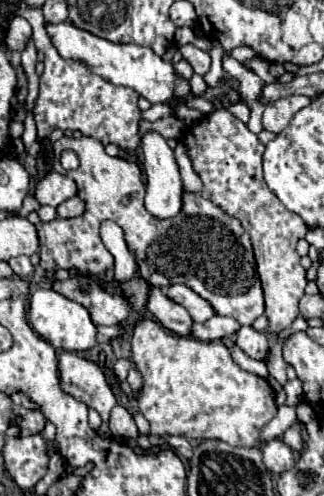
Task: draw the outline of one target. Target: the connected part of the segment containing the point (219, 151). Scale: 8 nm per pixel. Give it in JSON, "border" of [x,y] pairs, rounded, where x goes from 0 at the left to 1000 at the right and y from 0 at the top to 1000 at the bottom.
{"border":[[[660,222],[574,262],[568,290],[599,343],[630,367],[623,395],[654,403],[710,435],[728,435],[778,480],[784,520],[796,532],[796,556],[815,581],[827,673],[858,673],[907,649],[920,637],[920,609],[944,581],[944,544],[926,536],[914,488],[938,480],[951,456],[938,444],[895,427],[821,375],[809,359],[809,310],[815,290],[765,254],[716,234],[704,222]]]}

